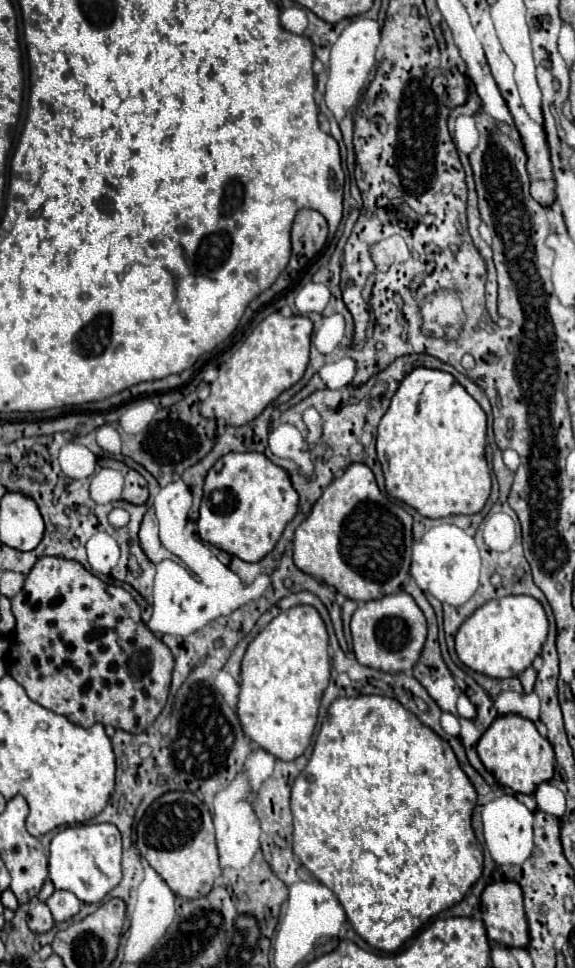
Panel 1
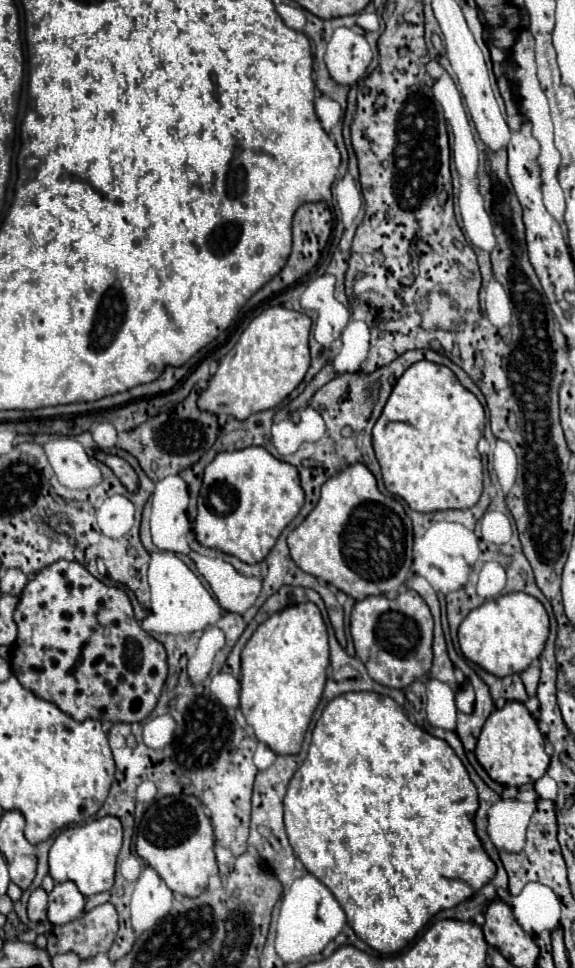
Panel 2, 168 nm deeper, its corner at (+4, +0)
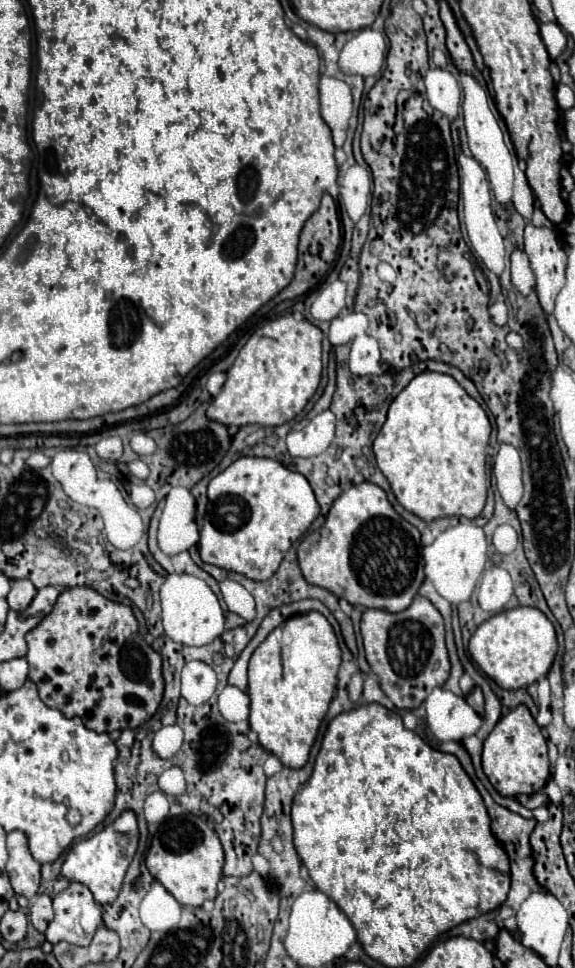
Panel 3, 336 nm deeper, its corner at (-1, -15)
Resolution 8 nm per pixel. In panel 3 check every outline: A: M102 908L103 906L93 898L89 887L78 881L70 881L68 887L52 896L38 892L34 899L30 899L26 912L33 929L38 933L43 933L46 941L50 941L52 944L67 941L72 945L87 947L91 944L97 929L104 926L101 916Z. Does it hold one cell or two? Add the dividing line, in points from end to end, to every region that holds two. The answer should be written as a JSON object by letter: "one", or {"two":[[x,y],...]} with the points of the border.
{"A":{"two":[[52,896],[53,918],[43,933]]}}

